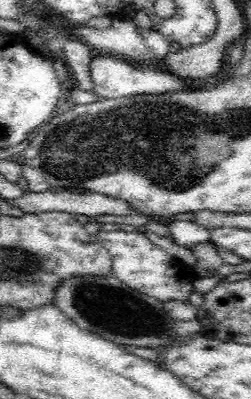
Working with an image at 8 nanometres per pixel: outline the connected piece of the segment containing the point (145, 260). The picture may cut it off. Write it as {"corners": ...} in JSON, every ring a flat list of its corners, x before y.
{"corners":[[94,219,84,224,84,227,89,234,97,235,100,242,112,255,111,274,130,288,163,303,169,300,188,301,188,296,194,292,192,282,196,280,196,275,194,275,192,268,167,254,162,248,152,243,144,233,122,230,102,231,100,230,101,225]]}

